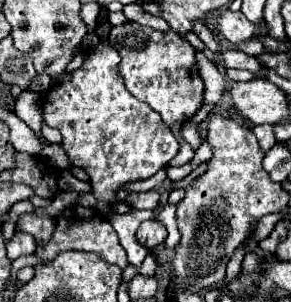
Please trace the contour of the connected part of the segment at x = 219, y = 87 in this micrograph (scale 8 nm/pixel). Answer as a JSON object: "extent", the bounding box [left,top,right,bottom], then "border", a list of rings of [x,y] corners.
{"extent":[196,51,228,103],"border":[[[196,51],[196,61],[198,61],[200,77],[204,79],[204,85],[206,85],[206,103],[218,103],[226,93],[226,85],[228,85],[226,77],[212,61],[206,59],[204,53]]]}

